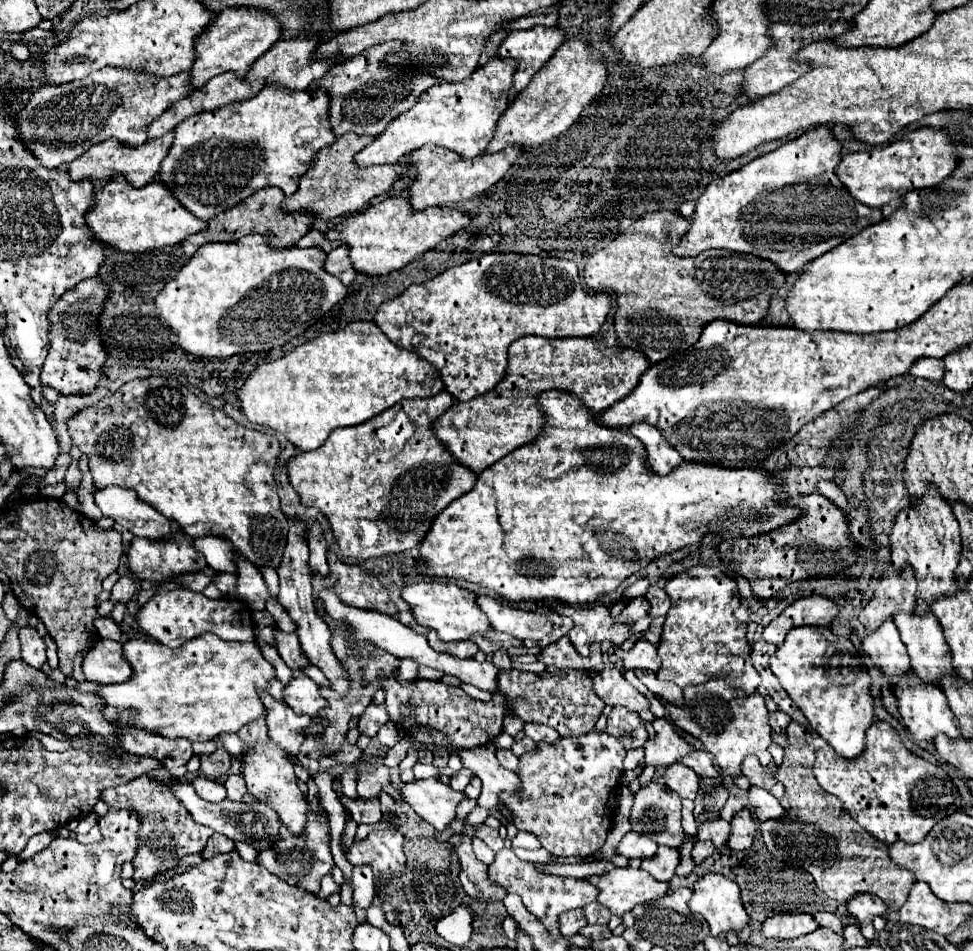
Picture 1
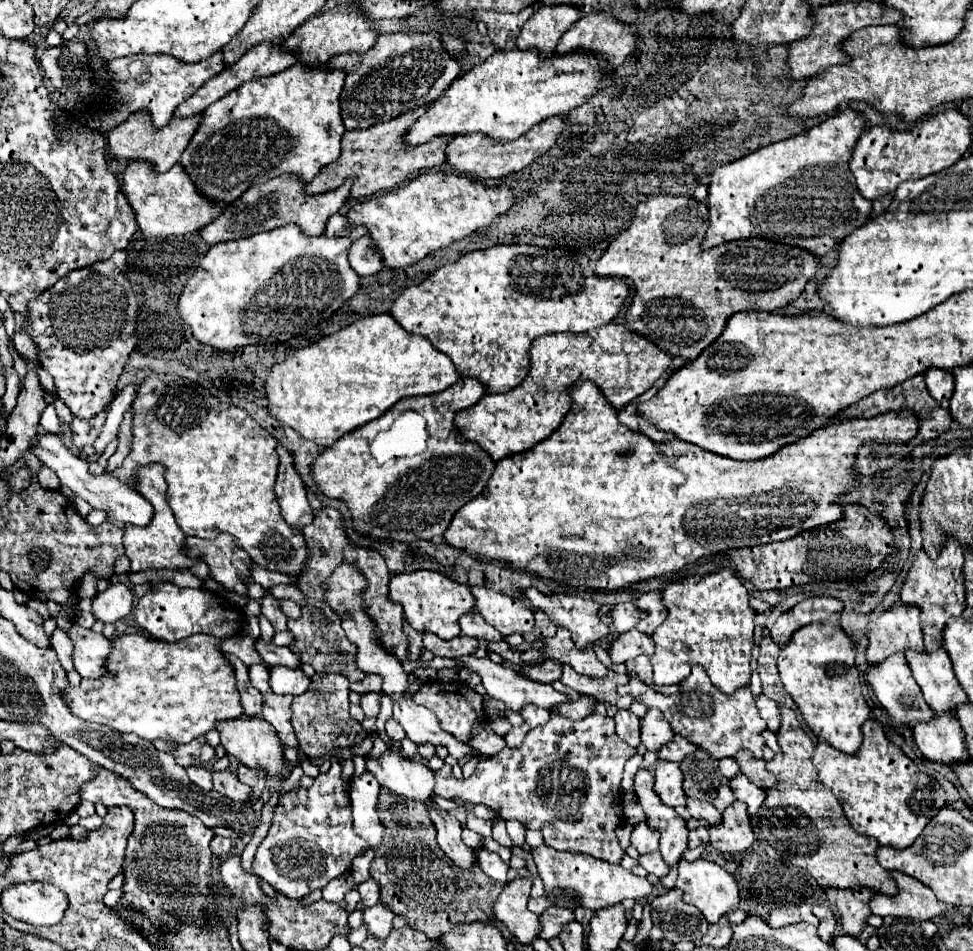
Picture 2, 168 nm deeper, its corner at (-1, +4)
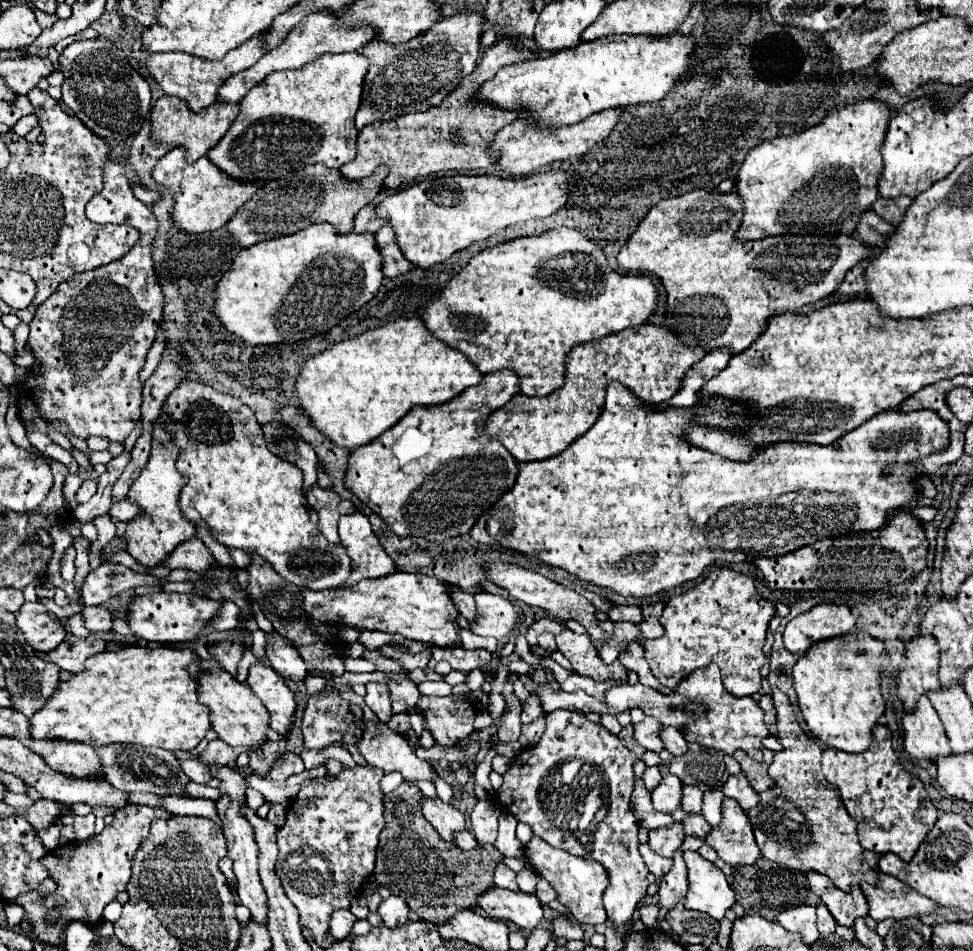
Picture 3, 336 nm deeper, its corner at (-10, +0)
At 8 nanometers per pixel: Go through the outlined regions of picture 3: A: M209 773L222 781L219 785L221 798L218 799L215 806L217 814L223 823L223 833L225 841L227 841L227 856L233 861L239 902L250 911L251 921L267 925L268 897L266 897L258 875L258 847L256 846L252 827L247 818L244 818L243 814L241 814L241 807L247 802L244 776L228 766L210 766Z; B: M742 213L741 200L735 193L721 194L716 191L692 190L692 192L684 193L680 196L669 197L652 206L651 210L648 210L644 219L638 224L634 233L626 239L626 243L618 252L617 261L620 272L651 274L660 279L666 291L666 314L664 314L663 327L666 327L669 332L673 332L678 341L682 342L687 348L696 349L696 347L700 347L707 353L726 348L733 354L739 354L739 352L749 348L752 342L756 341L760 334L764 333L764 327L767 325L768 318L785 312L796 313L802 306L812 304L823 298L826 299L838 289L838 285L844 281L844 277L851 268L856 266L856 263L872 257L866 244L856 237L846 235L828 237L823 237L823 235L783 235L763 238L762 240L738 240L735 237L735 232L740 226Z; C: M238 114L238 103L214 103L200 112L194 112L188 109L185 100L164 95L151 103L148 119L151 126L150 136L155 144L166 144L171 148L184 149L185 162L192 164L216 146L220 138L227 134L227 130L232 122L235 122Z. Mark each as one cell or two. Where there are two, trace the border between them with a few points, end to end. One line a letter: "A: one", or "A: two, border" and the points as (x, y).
A: one
B: one
C: one

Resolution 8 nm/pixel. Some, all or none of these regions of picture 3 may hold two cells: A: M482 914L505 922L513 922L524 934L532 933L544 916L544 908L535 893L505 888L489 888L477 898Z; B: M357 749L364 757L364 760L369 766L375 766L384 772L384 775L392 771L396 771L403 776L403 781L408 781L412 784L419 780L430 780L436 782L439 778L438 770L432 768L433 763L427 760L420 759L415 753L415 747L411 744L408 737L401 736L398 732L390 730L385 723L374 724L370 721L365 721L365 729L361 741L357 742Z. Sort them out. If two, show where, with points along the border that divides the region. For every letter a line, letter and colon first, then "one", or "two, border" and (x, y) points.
A: one
B: one

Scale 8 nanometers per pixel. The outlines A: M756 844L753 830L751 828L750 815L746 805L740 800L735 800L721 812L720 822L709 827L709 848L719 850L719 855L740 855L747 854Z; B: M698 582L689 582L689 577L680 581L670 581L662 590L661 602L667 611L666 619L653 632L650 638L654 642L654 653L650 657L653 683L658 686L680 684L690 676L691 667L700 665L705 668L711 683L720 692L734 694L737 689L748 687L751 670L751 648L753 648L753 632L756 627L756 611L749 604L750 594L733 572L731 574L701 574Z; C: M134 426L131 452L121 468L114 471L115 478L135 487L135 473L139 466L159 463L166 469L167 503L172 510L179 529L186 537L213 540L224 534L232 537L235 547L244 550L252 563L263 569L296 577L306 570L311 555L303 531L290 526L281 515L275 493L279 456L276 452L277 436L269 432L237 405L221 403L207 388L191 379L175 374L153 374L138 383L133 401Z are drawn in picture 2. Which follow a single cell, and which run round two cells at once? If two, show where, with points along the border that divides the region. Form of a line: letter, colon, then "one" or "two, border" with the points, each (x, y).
A: one
B: one
C: one

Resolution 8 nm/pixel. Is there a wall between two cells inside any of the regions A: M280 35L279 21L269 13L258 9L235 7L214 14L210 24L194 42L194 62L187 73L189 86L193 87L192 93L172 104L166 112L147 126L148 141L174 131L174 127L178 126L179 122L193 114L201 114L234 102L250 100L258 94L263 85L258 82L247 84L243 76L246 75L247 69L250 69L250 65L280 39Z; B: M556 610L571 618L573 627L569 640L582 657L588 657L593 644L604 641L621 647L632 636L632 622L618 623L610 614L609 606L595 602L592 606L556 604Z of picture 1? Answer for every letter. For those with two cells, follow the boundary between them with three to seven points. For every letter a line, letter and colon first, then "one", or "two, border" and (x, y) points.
A: two, border (242, 79), (237, 78), (231, 72), (224, 72), (212, 77), (193, 90)
B: one

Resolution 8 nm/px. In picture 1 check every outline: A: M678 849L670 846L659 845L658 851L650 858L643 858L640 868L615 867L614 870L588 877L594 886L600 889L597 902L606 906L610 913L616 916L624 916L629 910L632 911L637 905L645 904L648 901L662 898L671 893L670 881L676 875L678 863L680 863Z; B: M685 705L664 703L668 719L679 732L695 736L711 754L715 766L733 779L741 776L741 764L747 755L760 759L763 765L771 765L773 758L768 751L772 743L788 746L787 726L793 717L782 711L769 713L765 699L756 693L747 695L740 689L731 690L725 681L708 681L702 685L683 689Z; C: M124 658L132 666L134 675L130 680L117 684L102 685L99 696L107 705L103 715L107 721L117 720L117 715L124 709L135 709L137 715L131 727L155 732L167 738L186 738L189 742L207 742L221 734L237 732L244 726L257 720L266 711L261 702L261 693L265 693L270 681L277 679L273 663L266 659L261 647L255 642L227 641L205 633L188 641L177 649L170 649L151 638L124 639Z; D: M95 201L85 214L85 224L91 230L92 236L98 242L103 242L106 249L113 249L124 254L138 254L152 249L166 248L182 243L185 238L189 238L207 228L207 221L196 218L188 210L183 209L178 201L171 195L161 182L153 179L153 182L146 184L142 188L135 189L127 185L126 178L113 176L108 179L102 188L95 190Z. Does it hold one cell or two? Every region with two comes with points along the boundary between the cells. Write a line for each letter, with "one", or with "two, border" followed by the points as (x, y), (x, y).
A: two, border (640, 867), (657, 879), (669, 881)
B: two, border (769, 713), (768, 723), (773, 742)
C: one
D: one

